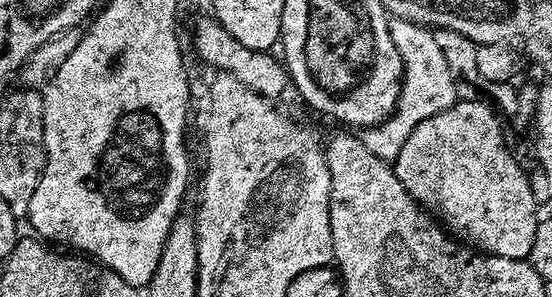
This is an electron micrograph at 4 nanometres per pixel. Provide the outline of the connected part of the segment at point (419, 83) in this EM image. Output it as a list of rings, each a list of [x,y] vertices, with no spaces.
[[[392,19],[390,25],[393,46],[397,46],[397,54],[401,54],[403,63],[403,87],[399,90],[399,100],[395,103],[394,113],[382,124],[366,129],[362,133],[361,143],[364,148],[374,152],[377,158],[393,162],[405,138],[409,138],[415,127],[425,122],[425,118],[433,118],[438,112],[452,108],[457,97],[449,66],[445,66],[445,57],[437,47],[434,31],[408,20]]]

